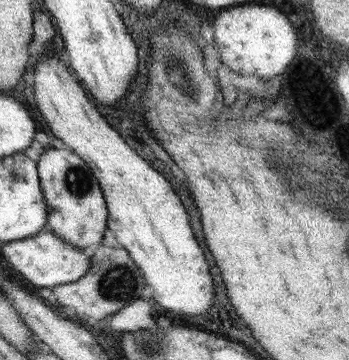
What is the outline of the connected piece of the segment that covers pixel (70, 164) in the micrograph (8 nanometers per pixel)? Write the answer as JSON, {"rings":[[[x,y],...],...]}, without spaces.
{"rings":[[[67,147],[48,149],[37,163],[40,187],[48,208],[47,228],[68,245],[95,249],[108,229],[108,210],[104,194],[89,165]]]}

